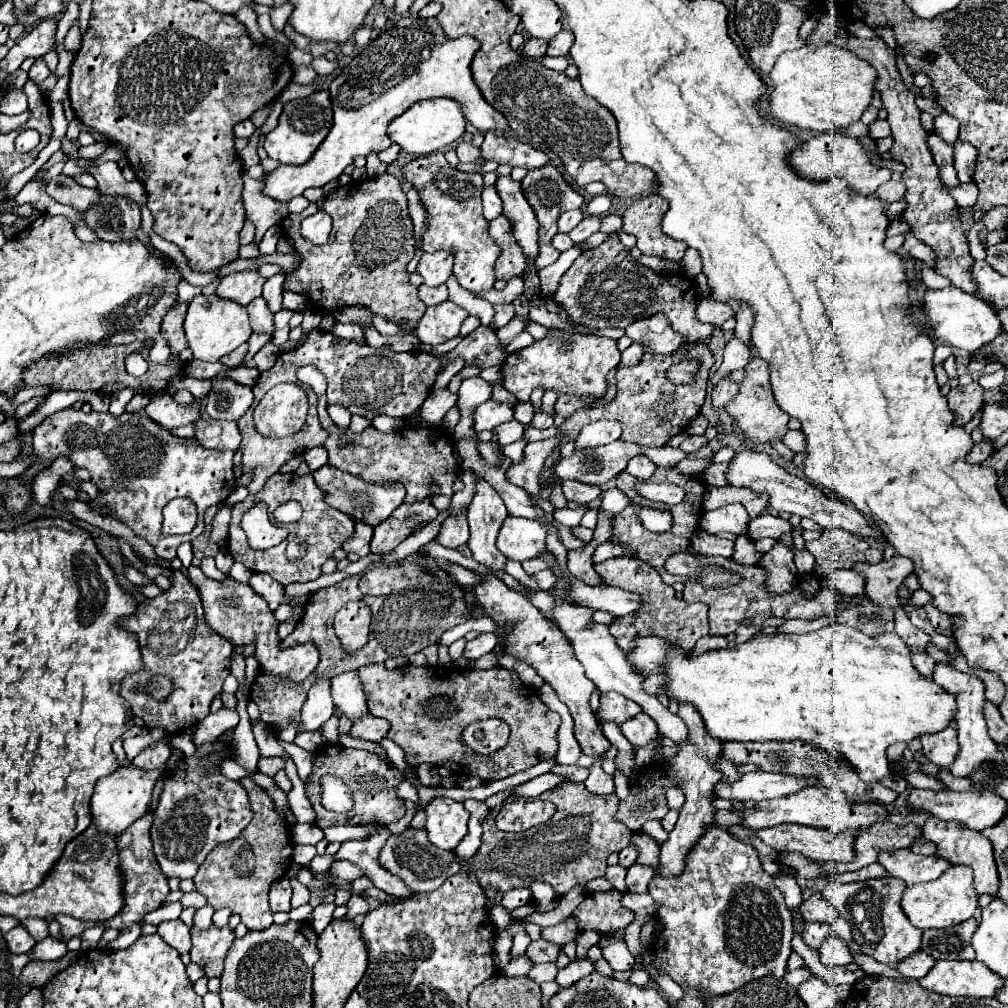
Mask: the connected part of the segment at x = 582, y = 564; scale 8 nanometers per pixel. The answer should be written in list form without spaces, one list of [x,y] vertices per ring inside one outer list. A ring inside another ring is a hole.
[[[588,543],[584,549],[568,551],[568,569],[572,571],[574,577],[578,577],[588,585],[604,585],[600,583],[600,577],[596,577],[596,571],[594,571],[594,563],[592,563],[594,549],[596,545]]]

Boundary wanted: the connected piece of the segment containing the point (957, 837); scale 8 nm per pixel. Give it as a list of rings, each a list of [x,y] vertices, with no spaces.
[[[928,817],[928,821],[922,827],[924,831],[924,839],[936,843],[936,847],[940,849],[940,857],[944,857],[950,863],[962,863],[968,865],[974,873],[974,889],[978,895],[994,895],[998,891],[998,871],[994,865],[994,855],[992,855],[992,843],[980,833],[980,831],[972,831],[968,827],[964,827],[960,821],[944,821],[938,817]]]

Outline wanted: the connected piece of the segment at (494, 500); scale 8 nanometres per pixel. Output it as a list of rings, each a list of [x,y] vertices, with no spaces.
[[[478,477],[476,495],[468,507],[468,523],[470,523],[470,539],[468,547],[472,557],[490,567],[492,571],[504,571],[506,557],[496,549],[498,531],[508,517],[504,501],[486,481]]]

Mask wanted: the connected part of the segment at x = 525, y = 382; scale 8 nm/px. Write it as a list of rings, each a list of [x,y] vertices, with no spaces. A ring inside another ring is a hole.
[[[548,329],[548,335],[542,339],[542,341],[536,341],[534,345],[522,349],[522,351],[516,351],[512,355],[508,355],[508,359],[504,361],[502,365],[502,375],[504,375],[504,381],[502,385],[512,393],[516,395],[518,401],[528,401],[530,399],[530,393],[542,385],[546,391],[548,389],[554,389],[556,393],[564,395],[564,393],[576,393],[576,395],[594,395],[594,397],[602,397],[606,395],[606,373],[610,369],[614,369],[616,365],[620,363],[620,351],[616,347],[616,341],[614,339],[608,339],[608,337],[598,337],[598,335],[570,335],[566,331],[558,331],[558,329]]]

